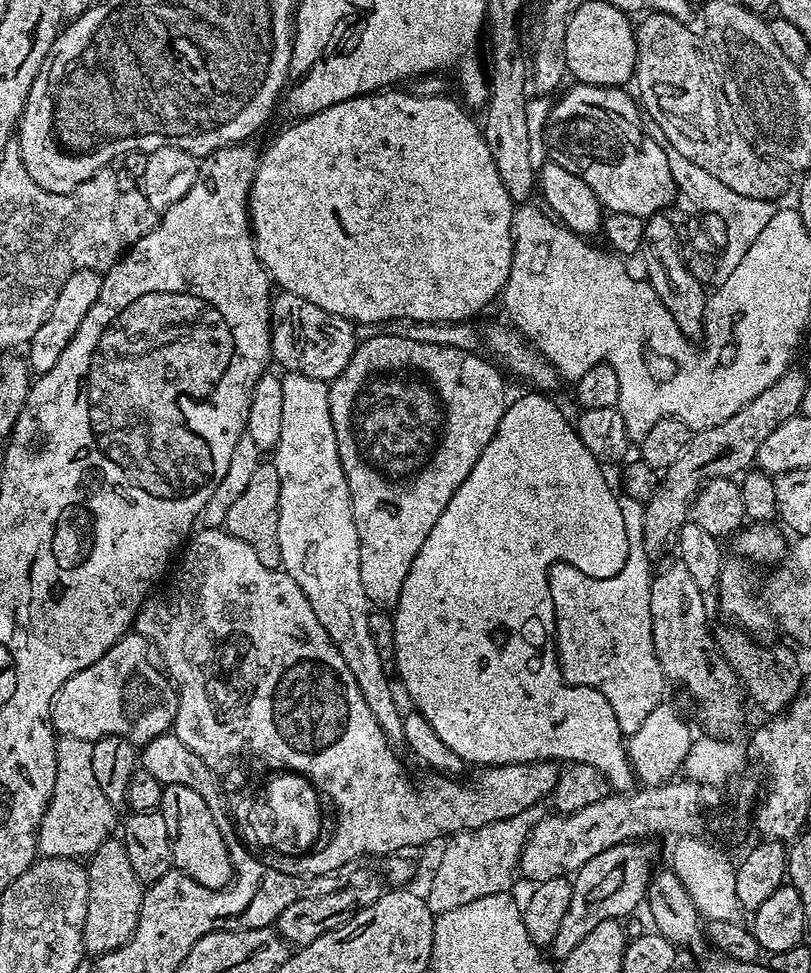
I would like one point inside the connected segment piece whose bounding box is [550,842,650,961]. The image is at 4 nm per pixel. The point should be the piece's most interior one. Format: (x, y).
(614, 882)

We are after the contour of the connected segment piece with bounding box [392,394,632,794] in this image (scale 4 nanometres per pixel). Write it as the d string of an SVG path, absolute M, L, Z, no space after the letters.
M532 394L532 396L520 396L520 397L518 397L518 398L517 398L517 400L516 400L516 401L514 401L514 402L513 402L513 404L512 404L512 401L511 401L511 403L509 403L509 404L508 404L508 405L507 405L507 407L505 407L505 409L504 409L504 417L503 417L503 418L502 418L502 422L501 422L501 423L500 423L500 425L499 425L499 426L498 426L498 430L497 430L497 431L496 431L496 433L495 433L495 434L494 434L494 438L493 438L493 439L492 439L492 441L490 441L490 442L489 442L489 444L488 444L488 445L487 445L487 446L486 446L486 450L482 450L482 458L478 458L478 462L474 462L474 470L470 470L470 474L469 474L469 475L468 475L468 477L467 477L467 478L466 478L466 482L462 482L462 486L458 486L458 490L457 490L457 491L456 491L456 493L455 493L455 494L454 494L454 498L450 498L450 502L449 502L449 503L448 503L448 505L447 505L447 506L446 506L446 510L442 510L442 518L438 518L438 522L434 522L434 530L430 530L430 538L426 538L426 542L422 542L422 550L418 550L418 558L414 558L414 562L413 562L413 563L412 563L412 565L411 565L411 566L410 566L410 574L406 574L406 582L405 582L405 583L404 583L404 585L403 585L403 586L402 586L402 594L401 594L401 595L400 595L400 602L399 602L399 604L397 604L397 605L396 605L396 607L395 607L395 609L394 609L394 615L396 615L396 625L394 625L394 626L393 626L393 628L392 628L392 644L393 644L393 646L394 646L394 647L396 647L396 668L397 668L397 670L398 670L398 671L400 671L400 680L401 680L401 682L402 682L402 683L404 683L404 688L405 688L405 690L406 690L406 691L408 691L408 696L409 696L409 698L410 698L410 699L412 699L412 700L413 700L413 702L414 702L414 703L416 703L416 704L413 704L413 705L414 705L414 708L415 708L415 711L417 711L417 712L420 712L420 713L421 713L421 715L423 715L423 716L424 716L424 717L425 717L425 718L426 718L426 721L427 721L427 722L429 722L429 724L430 724L430 726L432 726L432 727L433 727L433 730L434 730L434 733L435 733L435 734L436 734L436 735L437 735L437 736L438 736L438 738L440 738L440 739L441 739L441 740L442 740L442 742L444 742L444 743L445 743L445 744L446 744L446 746L448 746L448 747L449 747L449 750L450 750L450 752L451 752L451 755L452 755L452 756L453 756L453 757L456 757L456 758L458 758L458 756L461 756L461 758L462 758L462 759L464 759L464 760L469 760L469 762L470 762L470 763L472 763L472 764L476 764L476 765L475 765L475 766L491 766L491 765L493 765L493 764L526 764L526 763L534 763L534 762L536 762L536 761L553 761L553 762L561 762L561 761L560 761L560 760L564 760L564 761L563 761L563 762L571 762L571 763L573 763L573 764L578 764L578 763L586 763L586 764L589 764L589 765L590 765L590 766L594 766L594 768L596 768L596 770L598 770L598 771L600 771L600 772L601 772L601 773L602 773L602 775L604 775L604 776L606 776L606 777L609 777L609 779L608 779L608 784L609 784L609 786L610 786L610 788L611 788L611 791L612 791L612 792L613 792L613 793L616 793L616 794L618 794L618 793L621 793L621 792L622 792L622 791L623 791L623 788L622 788L622 786L621 786L621 784L620 784L620 783L618 783L618 782L617 782L617 780L616 780L616 779L615 779L615 776L624 776L624 775L626 775L626 774L627 774L627 775L629 775L629 772L630 772L630 771L631 771L631 769L632 769L632 764L631 764L631 762L630 762L630 761L629 761L629 760L628 760L628 754L627 754L627 751L624 751L624 750L622 750L622 733L621 733L621 730L620 730L620 727L619 727L619 726L618 726L618 718L614 718L614 710L613 710L613 709L612 709L612 707L611 707L611 706L610 706L610 702L606 702L606 698L602 698L602 694L601 694L601 693L600 693L600 692L599 692L599 691L598 691L598 690L594 690L594 689L593 689L593 688L578 688L578 687L575 687L575 686L570 686L570 685L568 685L568 683L566 683L566 682L565 682L565 681L564 681L564 675L563 675L563 674L562 674L562 673L560 673L560 661L559 661L559 659L558 659L558 653L557 653L557 651L556 651L556 611L555 611L555 610L554 610L554 602L553 602L553 601L552 601L552 599L551 599L551 598L550 598L550 586L549 586L549 585L548 585L548 570L549 570L549 568L551 568L551 567L553 567L553 565L555 565L555 564L556 564L556 563L557 563L557 562L564 562L564 561L560 561L560 560L572 560L572 564L573 564L573 566L574 566L574 567L576 567L576 568L588 568L588 569L584 569L584 570L587 570L587 571L588 571L588 572L589 572L589 573L592 573L592 574L600 574L600 573L603 573L603 572L605 572L605 575L607 575L607 576L613 576L613 574L615 574L615 573L616 573L616 569L617 569L617 568L619 568L619 567L620 567L620 565L621 565L621 563L622 563L622 561L623 561L623 559L624 559L624 557L625 557L625 555L626 555L626 553L627 553L627 551L628 551L628 547L629 547L629 545L630 545L630 535L629 535L629 536L628 536L628 528L627 528L627 526L626 526L626 525L624 525L624 512L623 512L623 510L622 510L622 509L620 509L620 504L619 504L619 502L618 502L618 501L616 501L616 496L615 496L615 494L614 494L614 493L612 493L612 488L611 488L611 486L610 486L610 485L608 485L608 480L607 480L607 478L606 478L606 477L604 477L604 472L605 472L605 469L604 469L604 468L603 468L603 467L602 467L602 466L601 466L601 464L600 464L600 463L598 463L598 462L597 462L597 460L596 460L596 459L595 459L595 458L594 458L594 454L590 454L590 450L586 450L586 446L582 446L582 442L581 442L581 441L580 441L580 439L579 439L579 438L578 438L578 434L577 434L577 433L576 433L576 429L575 429L575 427L573 427L573 425L572 425L572 424L571 424L571 423L570 423L570 420L567 420L567 418L566 418L566 417L564 417L564 416L563 416L563 414L562 414L562 412L563 412L563 411L562 411L562 408L561 408L561 405L560 405L560 404L559 404L559 403L556 403L556 405L555 405L555 406L554 406L554 407L553 407L553 408L550 408L550 406L542 406L542 394Z

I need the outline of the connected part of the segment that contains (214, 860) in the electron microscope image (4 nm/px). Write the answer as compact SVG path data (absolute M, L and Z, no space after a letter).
M167 785L159 811L166 820L173 865L202 886L227 889L234 879L232 859L222 838L222 830L218 830L218 822L214 822L214 814L210 814L202 794L194 794L190 786Z

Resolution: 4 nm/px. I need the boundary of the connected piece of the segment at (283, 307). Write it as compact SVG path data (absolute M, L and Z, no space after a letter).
M281 291L273 299L272 356L288 372L300 372L325 382L336 380L356 353L353 321L330 314L292 292Z

